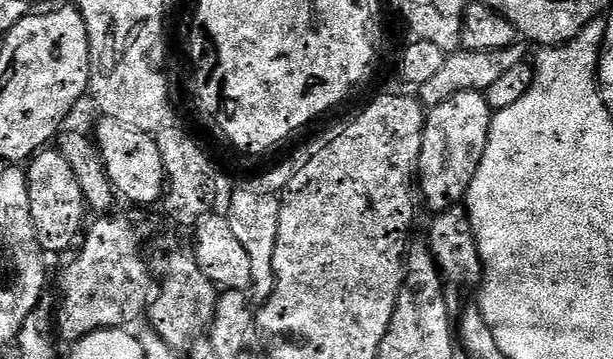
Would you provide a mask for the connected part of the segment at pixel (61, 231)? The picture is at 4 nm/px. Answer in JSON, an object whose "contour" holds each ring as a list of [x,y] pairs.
{"contour":[[[46,148],[34,154],[28,163],[27,173],[31,220],[34,221],[38,242],[46,255],[61,254],[73,241],[76,243],[82,237],[87,213],[83,190],[75,178],[75,172],[57,148]]]}

